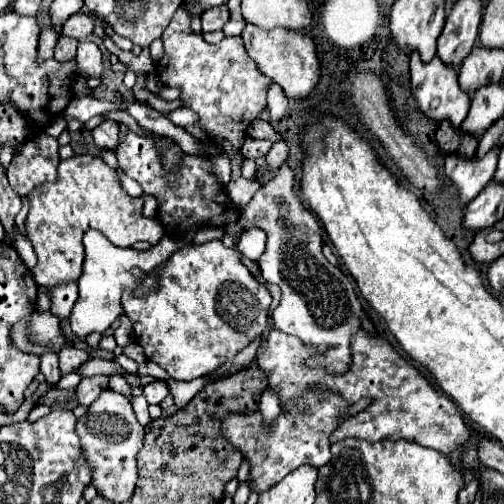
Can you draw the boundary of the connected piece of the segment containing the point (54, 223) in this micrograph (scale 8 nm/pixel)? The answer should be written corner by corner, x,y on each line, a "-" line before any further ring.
74,154
72,158
62,160
58,164
58,178
54,182
46,182
46,184
34,188
28,194
28,200
30,200
30,210
28,210
28,218
26,218
26,228
28,228
28,238
38,256
38,264
32,270
38,286
52,286
58,282
76,282
78,280
80,268
84,262
82,236
90,228
100,230
112,244
118,244
122,248
128,248
138,240
158,244
160,238
164,236
164,228
160,226
160,222
156,218
142,216
142,198
128,196
126,190
120,186
116,170
110,168
100,156

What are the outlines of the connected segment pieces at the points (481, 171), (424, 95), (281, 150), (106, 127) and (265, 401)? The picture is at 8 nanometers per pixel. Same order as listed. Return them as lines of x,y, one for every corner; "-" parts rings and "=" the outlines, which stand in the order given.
492,148
484,158
462,158
458,154
446,156
444,174
458,190
460,202
468,204
494,178
498,162
498,148
=
412,52
412,56
410,56
410,76
412,76
410,78
412,92
418,100
418,106
428,118
432,118
436,122
452,120
452,124
464,122
468,108
470,108
470,94
464,92
458,84
458,68
454,68
454,66
448,68
444,62
440,62
438,56
430,62
422,62
420,54
=
278,140
278,142
274,142
272,150
268,152
266,164
268,164
268,168
270,168
272,172
276,172
286,158
288,158
288,144
286,144
284,140
=
106,120
100,126
96,126
92,130
94,136
94,144
102,150
114,150
118,148
118,124
114,120
=
267,387
262,393
258,407
259,410
262,410
262,414
264,414
264,420
270,424
270,420
274,420
274,416
278,416
278,412
280,412
277,392

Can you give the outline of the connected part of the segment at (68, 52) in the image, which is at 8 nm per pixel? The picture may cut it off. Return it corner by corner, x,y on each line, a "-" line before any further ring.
60,36
58,38
58,44
56,44
56,50
54,50
54,58
58,62
68,62
76,56
76,46
78,42
72,40
72,38
66,38
66,36

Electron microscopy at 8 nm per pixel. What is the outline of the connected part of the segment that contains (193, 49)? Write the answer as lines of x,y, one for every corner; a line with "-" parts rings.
180,6
162,34
164,56
156,62
156,72
164,86
180,88
180,98
200,116
200,124
218,144
220,138
232,142
234,150
242,148
242,138
250,122
266,108
266,90
272,84
246,54
242,38
224,38
218,44
208,44
200,32
190,28
190,16

